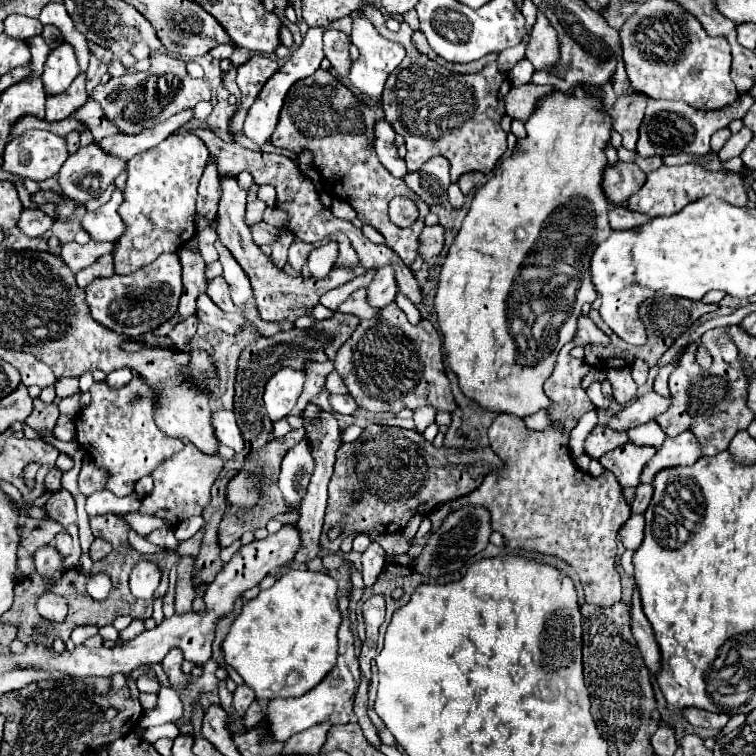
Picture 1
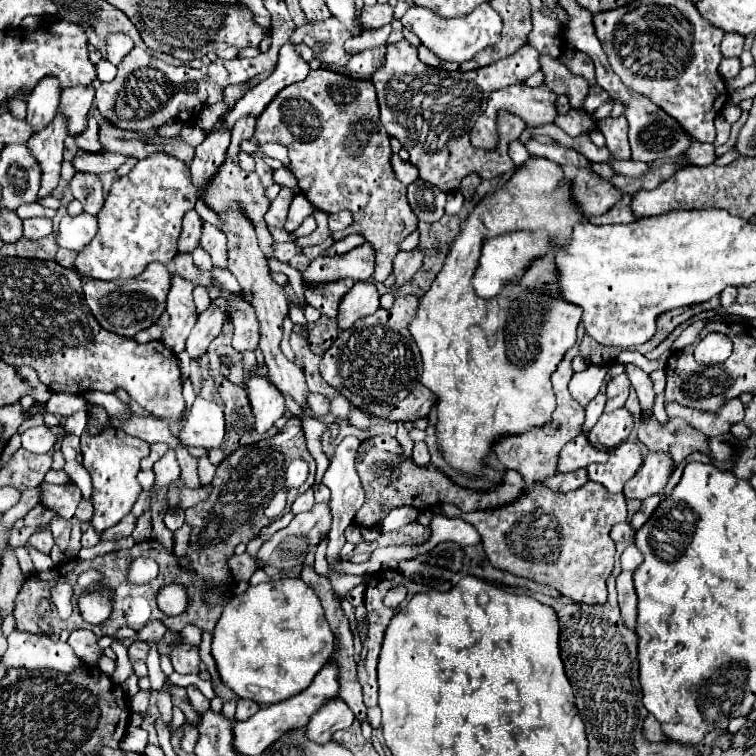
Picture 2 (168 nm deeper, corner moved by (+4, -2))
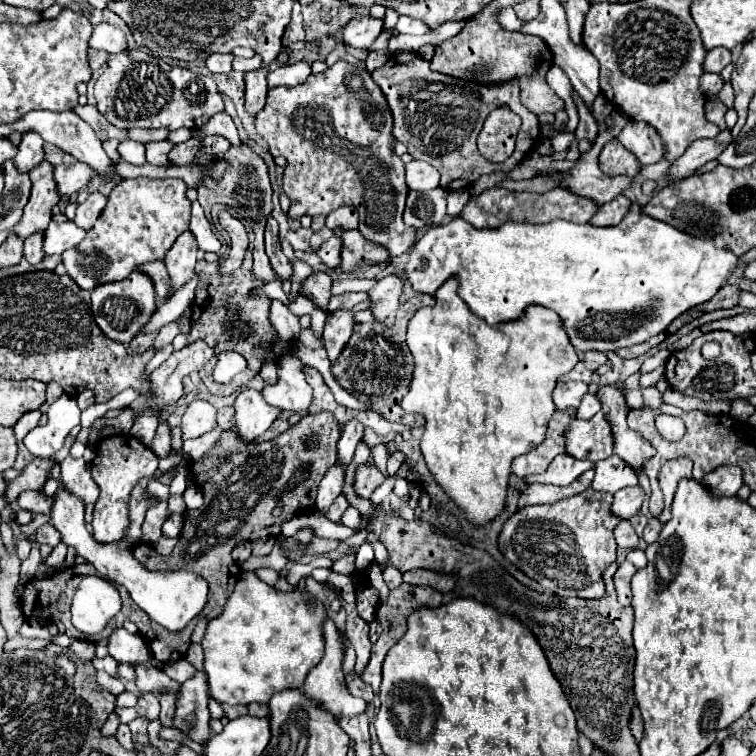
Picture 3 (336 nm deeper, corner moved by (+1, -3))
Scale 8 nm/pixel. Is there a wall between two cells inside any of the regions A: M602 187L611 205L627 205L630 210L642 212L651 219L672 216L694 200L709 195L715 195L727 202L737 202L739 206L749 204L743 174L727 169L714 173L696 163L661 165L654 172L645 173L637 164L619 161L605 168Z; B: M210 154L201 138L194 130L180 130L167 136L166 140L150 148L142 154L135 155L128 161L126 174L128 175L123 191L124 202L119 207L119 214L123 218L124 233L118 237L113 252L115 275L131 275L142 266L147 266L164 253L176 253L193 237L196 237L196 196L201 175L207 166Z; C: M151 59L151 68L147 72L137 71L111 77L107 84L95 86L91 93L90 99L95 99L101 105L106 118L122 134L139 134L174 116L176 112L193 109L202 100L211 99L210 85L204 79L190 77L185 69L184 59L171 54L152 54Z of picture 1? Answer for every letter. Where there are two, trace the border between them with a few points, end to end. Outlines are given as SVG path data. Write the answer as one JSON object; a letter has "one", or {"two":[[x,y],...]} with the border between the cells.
{"A":{"two":[[646,173],[645,181],[626,201],[626,204]]},"B":"one","C":"one"}

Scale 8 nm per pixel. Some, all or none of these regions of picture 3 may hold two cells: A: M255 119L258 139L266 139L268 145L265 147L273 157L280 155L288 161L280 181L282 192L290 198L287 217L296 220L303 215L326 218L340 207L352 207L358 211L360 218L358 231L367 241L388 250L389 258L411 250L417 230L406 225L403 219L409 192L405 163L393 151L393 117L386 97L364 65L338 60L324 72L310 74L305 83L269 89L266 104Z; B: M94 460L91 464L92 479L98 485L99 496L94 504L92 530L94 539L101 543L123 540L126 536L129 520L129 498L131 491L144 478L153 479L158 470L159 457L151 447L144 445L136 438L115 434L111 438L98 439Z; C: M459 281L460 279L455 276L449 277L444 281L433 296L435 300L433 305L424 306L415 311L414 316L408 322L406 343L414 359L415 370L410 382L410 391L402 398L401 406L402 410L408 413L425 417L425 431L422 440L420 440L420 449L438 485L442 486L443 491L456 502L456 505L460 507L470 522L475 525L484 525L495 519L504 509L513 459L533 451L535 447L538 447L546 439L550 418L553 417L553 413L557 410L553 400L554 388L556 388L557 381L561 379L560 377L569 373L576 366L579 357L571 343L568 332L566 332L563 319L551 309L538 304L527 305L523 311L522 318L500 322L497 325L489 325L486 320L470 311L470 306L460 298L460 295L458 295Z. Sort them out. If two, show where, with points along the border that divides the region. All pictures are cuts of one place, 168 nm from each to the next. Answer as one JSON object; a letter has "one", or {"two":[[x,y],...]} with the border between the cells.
{"A":"one","B":"one","C":"one"}

